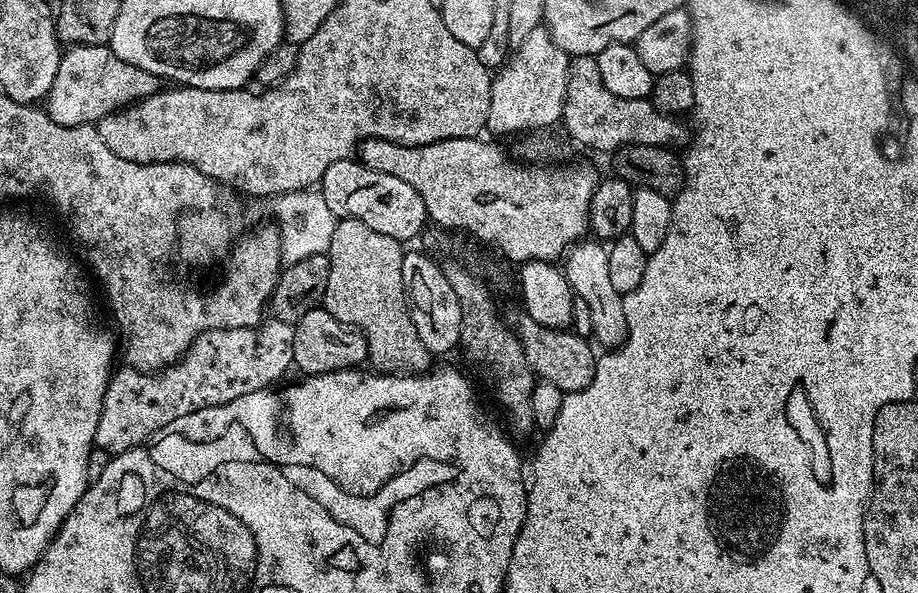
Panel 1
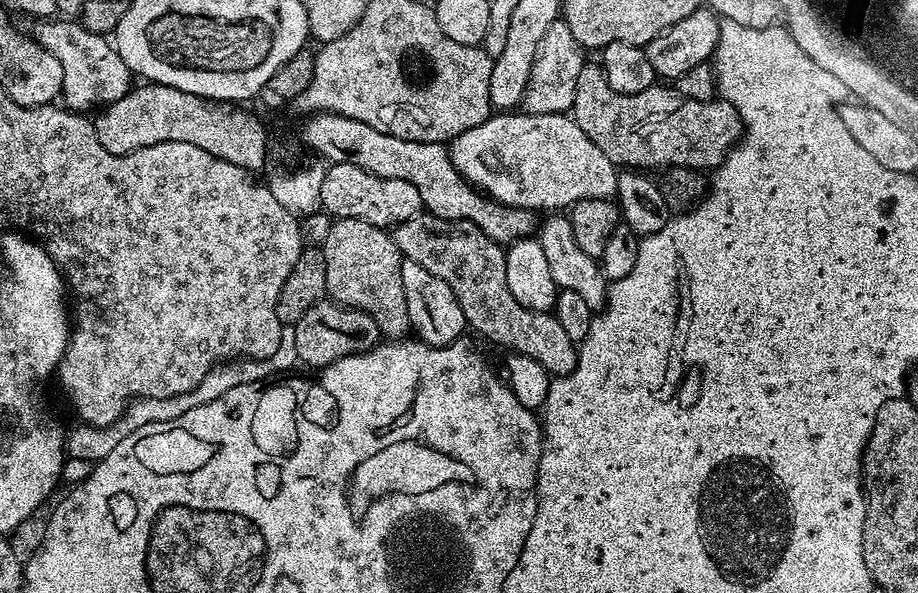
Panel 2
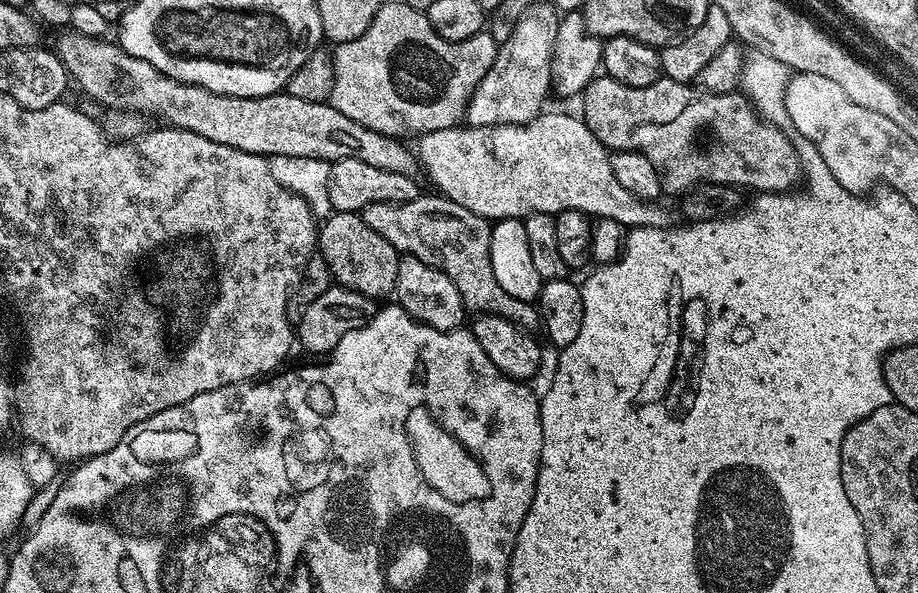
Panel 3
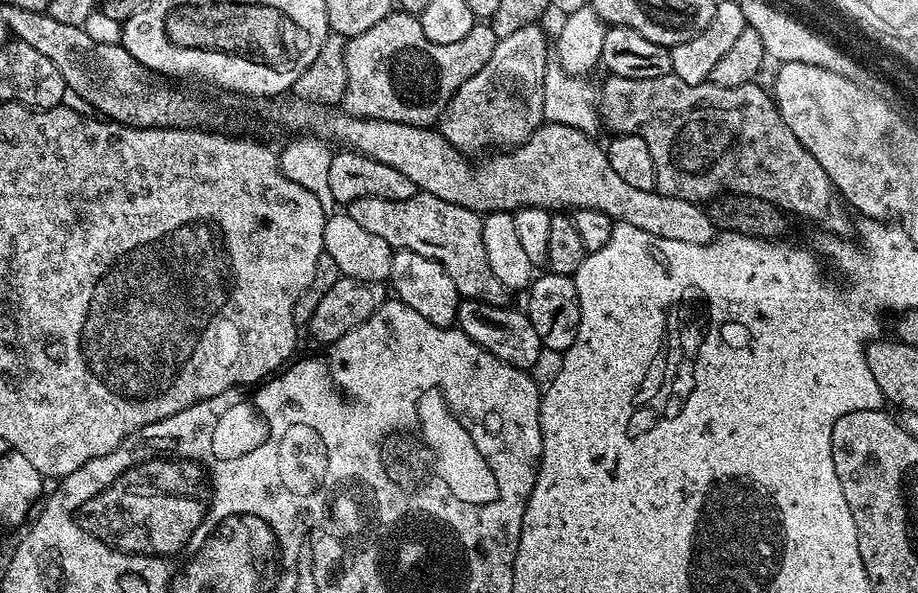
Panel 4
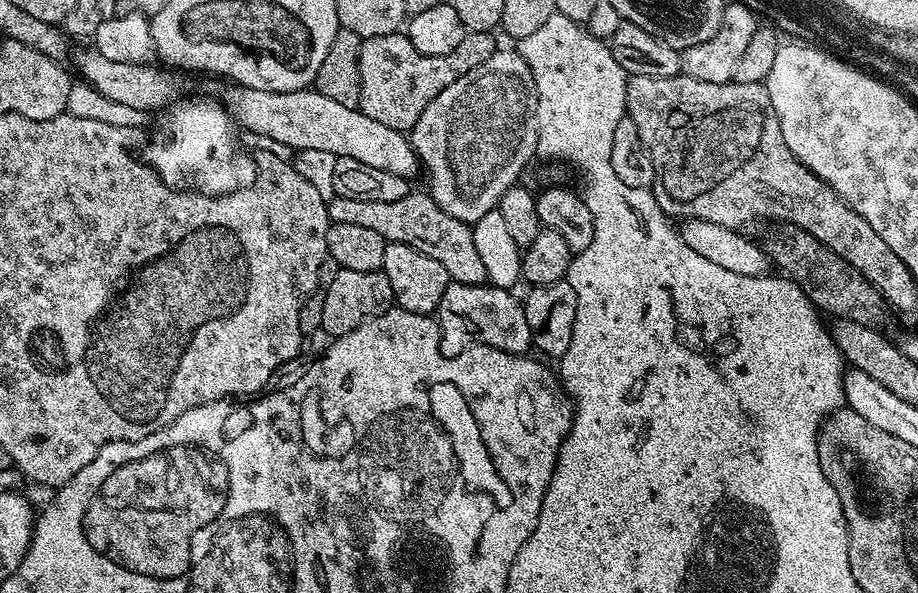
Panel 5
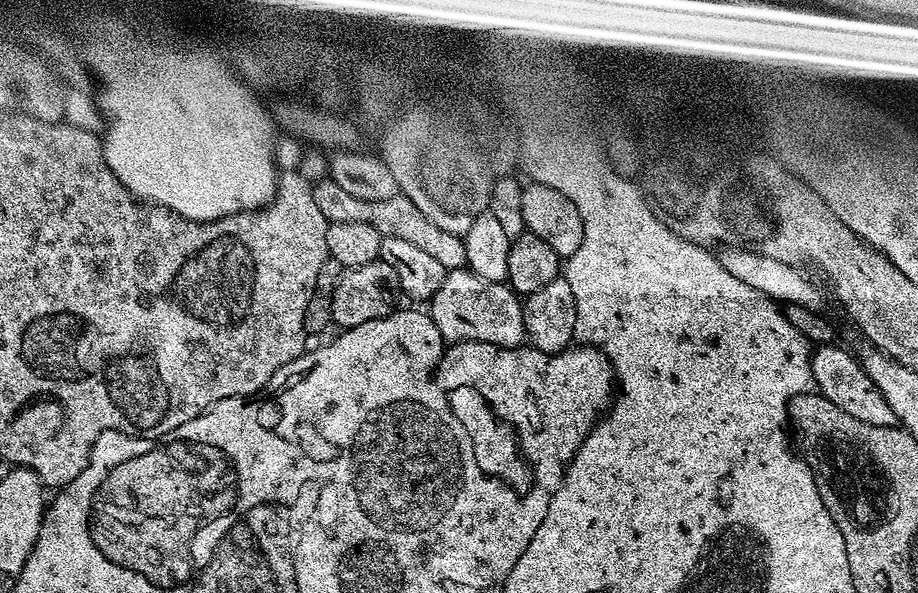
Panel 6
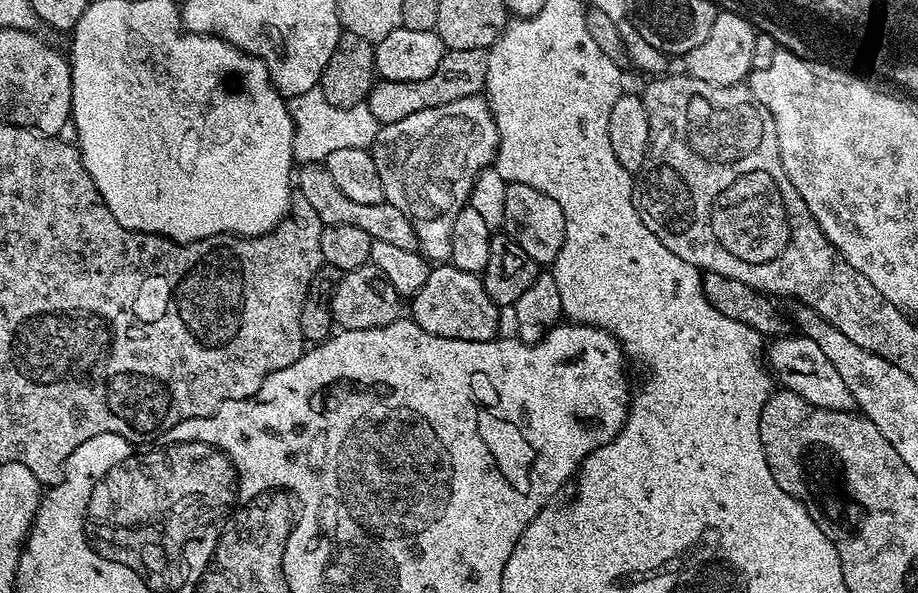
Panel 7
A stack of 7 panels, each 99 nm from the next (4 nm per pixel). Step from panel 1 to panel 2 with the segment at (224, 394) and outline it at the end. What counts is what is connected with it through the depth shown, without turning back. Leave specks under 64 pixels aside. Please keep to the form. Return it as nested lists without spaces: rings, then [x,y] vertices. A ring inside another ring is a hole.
[[[293,325],[282,326],[282,338],[276,351],[268,359],[240,358],[235,361],[222,362],[212,368],[210,374],[206,374],[202,382],[194,390],[183,392],[180,395],[172,395],[170,398],[137,397],[124,409],[123,415],[108,428],[96,428],[92,425],[80,424],[72,432],[69,431],[65,439],[65,453],[69,459],[74,457],[93,462],[106,458],[107,454],[118,446],[122,439],[128,437],[134,430],[150,424],[161,424],[164,421],[173,421],[174,418],[186,414],[186,410],[194,410],[194,406],[202,406],[206,402],[214,402],[214,398],[222,398],[227,390],[244,384],[261,383],[266,379],[279,374],[287,373],[298,362],[297,347],[295,345],[296,329]]]

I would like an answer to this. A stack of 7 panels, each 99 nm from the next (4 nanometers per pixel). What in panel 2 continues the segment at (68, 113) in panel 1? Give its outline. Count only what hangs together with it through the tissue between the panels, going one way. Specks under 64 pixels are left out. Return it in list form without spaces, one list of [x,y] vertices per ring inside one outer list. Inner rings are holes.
[[[40,18],[33,24],[36,25],[30,29],[32,39],[37,40],[50,54],[54,54],[54,58],[58,58],[58,66],[62,66],[63,107],[77,114],[88,114],[101,106],[118,102],[118,98],[125,96],[133,87],[134,73],[128,69],[126,62],[122,62],[113,41],[107,35],[92,33],[75,19]]]

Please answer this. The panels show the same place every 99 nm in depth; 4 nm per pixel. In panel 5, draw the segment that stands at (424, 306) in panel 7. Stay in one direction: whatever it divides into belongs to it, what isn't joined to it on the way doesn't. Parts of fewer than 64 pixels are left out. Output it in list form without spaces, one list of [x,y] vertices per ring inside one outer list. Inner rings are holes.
[[[449,283],[442,294],[438,309],[438,323],[442,340],[449,349],[456,350],[465,342],[485,344],[515,356],[527,353],[532,348],[530,326],[526,322],[523,303],[512,297],[507,288],[483,284]],[[464,340],[464,341],[463,341]]]

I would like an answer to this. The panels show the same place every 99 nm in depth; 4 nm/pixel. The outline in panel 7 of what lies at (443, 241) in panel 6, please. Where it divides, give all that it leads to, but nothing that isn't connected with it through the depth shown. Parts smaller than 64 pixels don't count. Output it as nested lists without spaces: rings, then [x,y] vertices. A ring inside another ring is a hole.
[[[305,163],[300,169],[294,176],[299,199],[310,202],[314,214],[318,214],[318,218],[324,225],[358,226],[362,230],[366,230],[366,234],[370,234],[373,241],[390,242],[393,246],[403,248],[415,249],[417,247],[418,241],[413,221],[405,216],[402,210],[398,210],[398,206],[387,202],[383,204],[350,202],[350,198],[346,198],[346,194],[342,194],[342,190],[338,190],[338,186],[334,186],[327,167],[323,163]],[[300,169],[302,169],[301,172]]]

